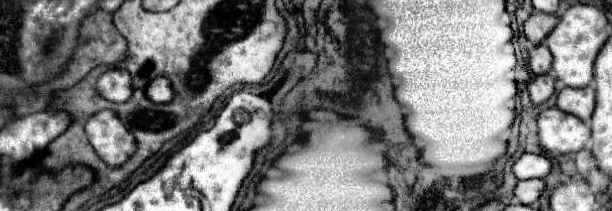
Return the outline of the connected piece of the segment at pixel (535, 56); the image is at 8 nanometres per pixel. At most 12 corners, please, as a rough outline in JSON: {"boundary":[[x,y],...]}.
{"boundary":[[545,44],[531,48],[529,68],[535,76],[549,74],[553,56]]}

